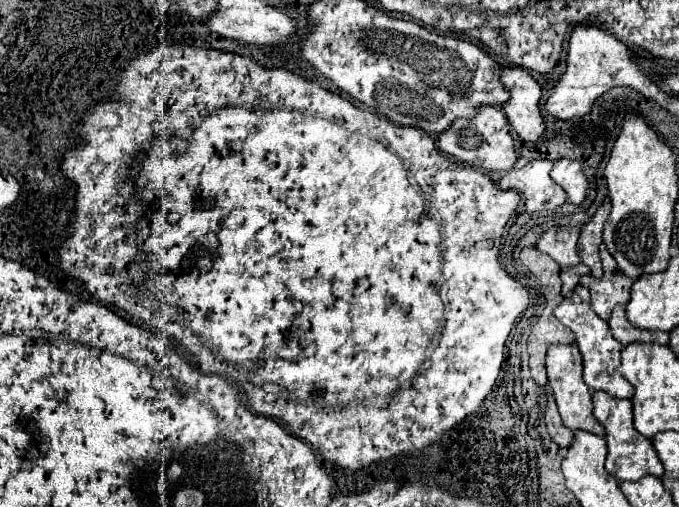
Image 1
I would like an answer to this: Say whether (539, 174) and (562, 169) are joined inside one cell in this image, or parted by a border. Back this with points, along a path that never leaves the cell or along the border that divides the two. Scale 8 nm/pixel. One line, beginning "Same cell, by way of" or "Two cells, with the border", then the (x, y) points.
Two cells, with the border (553, 161), (553, 167), (550, 169), (550, 177), (552, 177), (552, 179), (557, 184), (559, 184), (561, 188), (565, 189), (567, 202)

